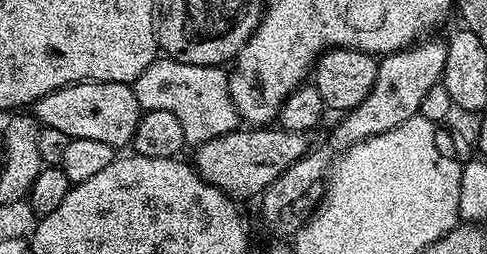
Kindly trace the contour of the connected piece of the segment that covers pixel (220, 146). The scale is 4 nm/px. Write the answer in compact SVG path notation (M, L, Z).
M253 126L245 130L249 132L243 131L229 132L196 145L194 152L197 153L191 159L192 167L205 181L237 202L249 200L252 196L253 199L260 197L265 188L279 178L279 174L295 166L295 162L299 162L299 158L303 158L311 148L310 137L304 132L288 132L280 126Z

